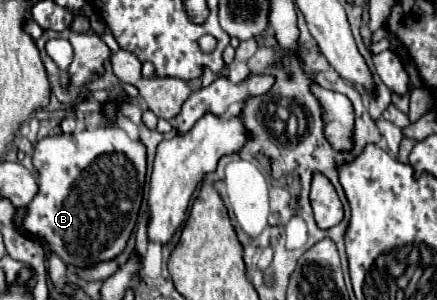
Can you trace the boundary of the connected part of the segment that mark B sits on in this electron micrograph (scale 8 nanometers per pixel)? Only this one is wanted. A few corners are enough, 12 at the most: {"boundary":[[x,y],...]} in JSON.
{"boundary":[[118,125],[46,137],[22,221],[66,265],[124,251],[146,147]]}

